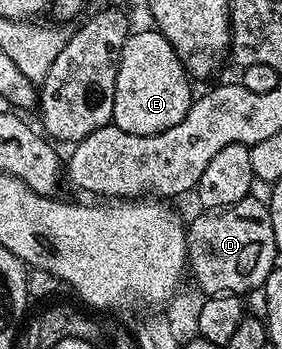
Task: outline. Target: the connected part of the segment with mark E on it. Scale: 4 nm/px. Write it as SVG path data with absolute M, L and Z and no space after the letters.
M130 31L127 42L121 51L119 58L119 74L115 78L115 110L113 111L113 124L119 126L119 130L127 130L127 134L159 134L163 130L171 130L187 114L195 99L195 91L191 85L191 77L185 70L185 62L178 52L167 42L167 38L161 32Z

